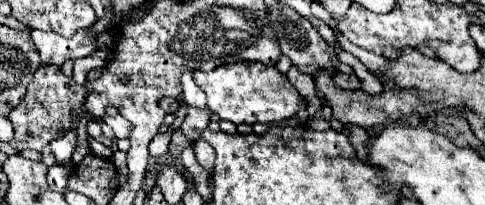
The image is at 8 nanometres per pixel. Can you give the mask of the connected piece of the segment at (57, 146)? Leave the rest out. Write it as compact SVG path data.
M73 123L71 125L65 138L59 138L59 140L55 140L55 142L49 144L53 148L55 158L57 158L57 164L63 164L63 162L67 162L73 156L73 150L75 150L77 144L78 126L75 126Z

